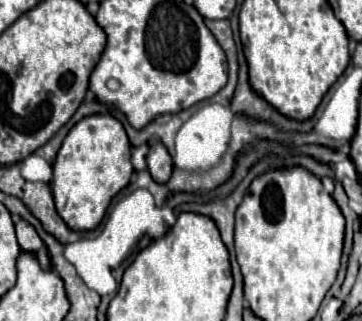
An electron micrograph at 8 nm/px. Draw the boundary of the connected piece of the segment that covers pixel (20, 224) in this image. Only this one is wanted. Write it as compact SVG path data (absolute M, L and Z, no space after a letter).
M16 219L16 237L18 237L18 245L24 253L34 253L36 255L44 247L44 243L38 237L38 233L34 231L34 227L28 225L22 219Z

